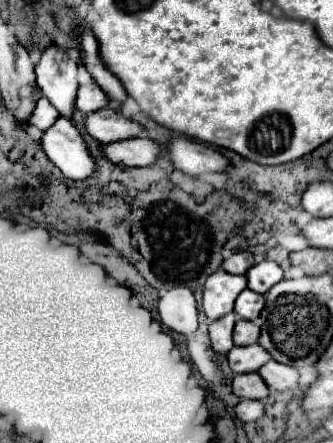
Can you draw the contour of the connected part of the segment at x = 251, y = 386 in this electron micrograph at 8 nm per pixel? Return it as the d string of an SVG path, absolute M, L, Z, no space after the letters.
M243 373L233 377L233 393L241 399L265 399L269 389L259 373Z

